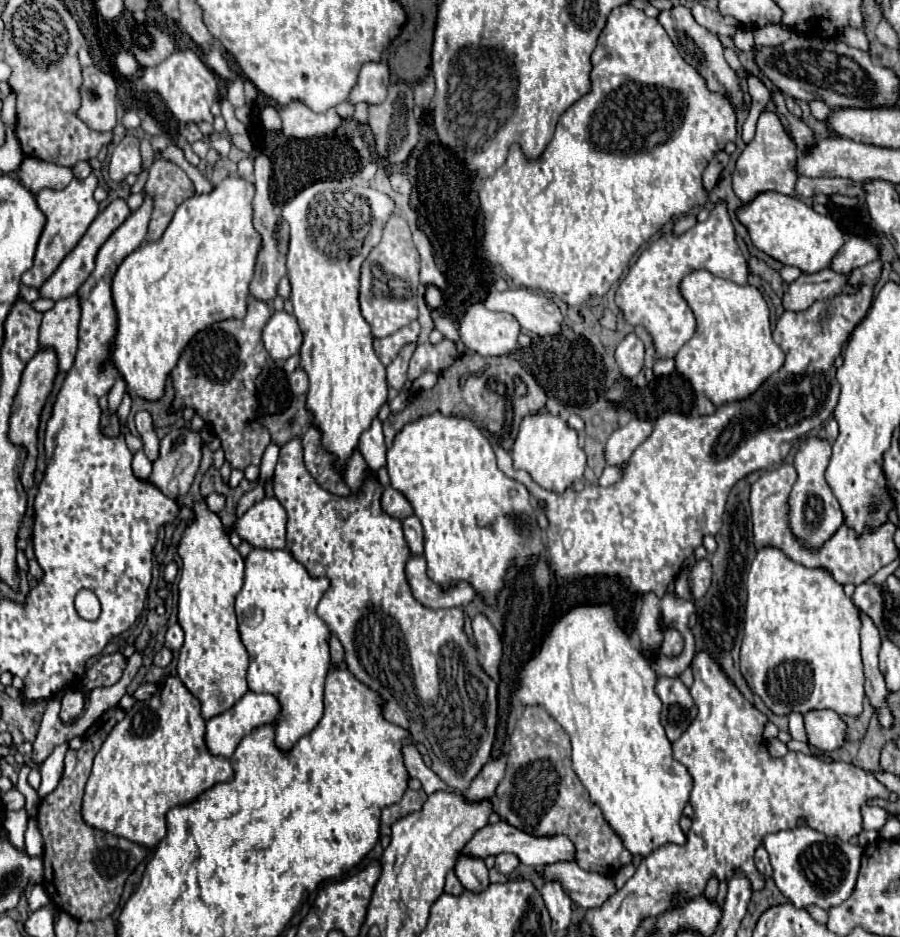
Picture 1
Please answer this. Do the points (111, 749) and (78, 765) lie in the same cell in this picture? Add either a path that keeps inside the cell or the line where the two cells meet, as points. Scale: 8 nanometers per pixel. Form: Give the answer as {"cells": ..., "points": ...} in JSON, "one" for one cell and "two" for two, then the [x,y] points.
{"cells":"two","points":[[125,711],[124,719],[112,728],[108,737],[104,740],[100,751],[94,758],[90,777],[86,782],[81,807],[84,820]]}

